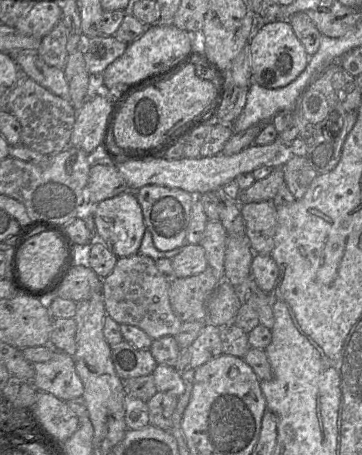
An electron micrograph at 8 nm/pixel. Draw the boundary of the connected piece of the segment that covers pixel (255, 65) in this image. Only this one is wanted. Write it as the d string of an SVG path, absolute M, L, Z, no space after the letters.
M288 20L273 21L259 26L253 31L249 45L252 83L266 89L285 87L294 81L304 71L310 58Z

